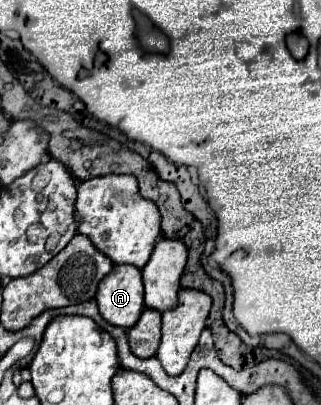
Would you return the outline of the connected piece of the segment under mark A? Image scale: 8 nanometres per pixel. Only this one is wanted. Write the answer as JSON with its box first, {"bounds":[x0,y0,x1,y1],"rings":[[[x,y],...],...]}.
{"bounds":[95,266,145,328],"rings":[[[115,266],[113,272],[99,282],[95,300],[99,314],[109,324],[133,328],[145,310],[141,270],[135,266]]]}

